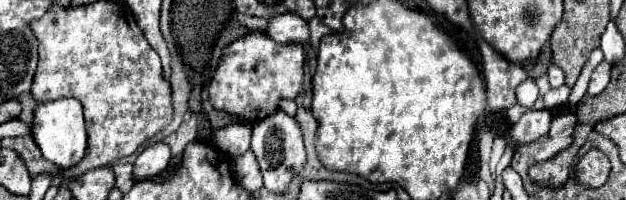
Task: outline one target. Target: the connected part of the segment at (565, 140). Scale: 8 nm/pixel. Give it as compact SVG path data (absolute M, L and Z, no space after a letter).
M572 112L558 114L552 120L550 134L544 136L544 138L538 138L536 142L520 146L514 152L514 158L512 158L510 166L522 176L522 180L530 180L528 178L528 168L530 166L546 162L546 160L554 158L556 154L560 154L562 150L566 150L568 146L572 146L576 124L578 124L578 118Z

